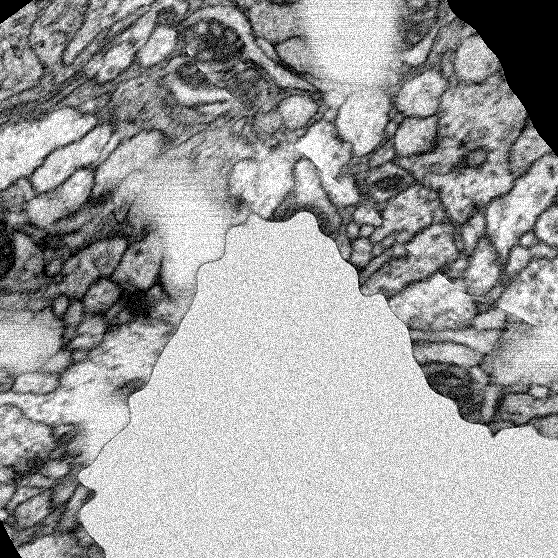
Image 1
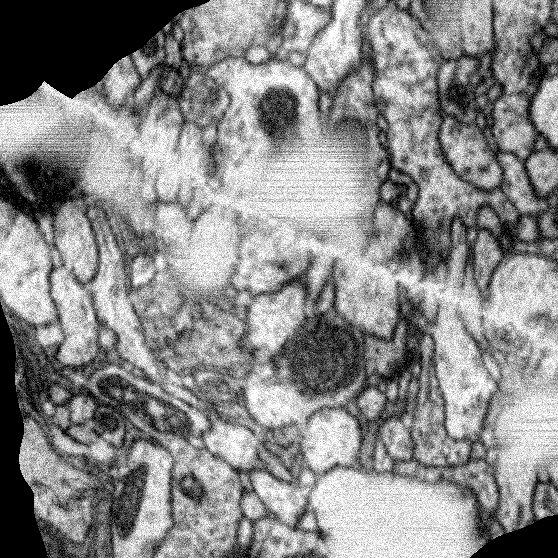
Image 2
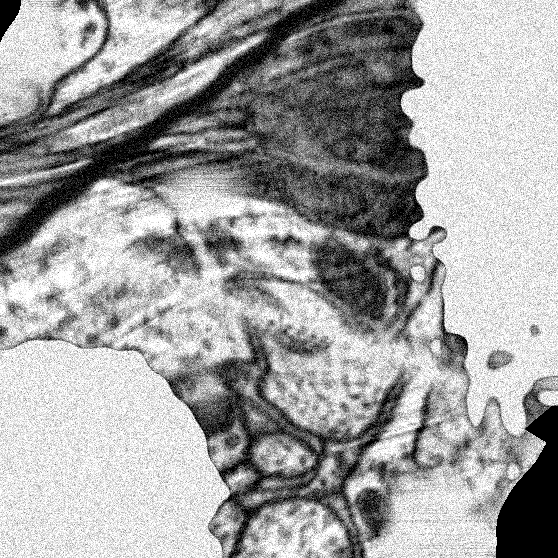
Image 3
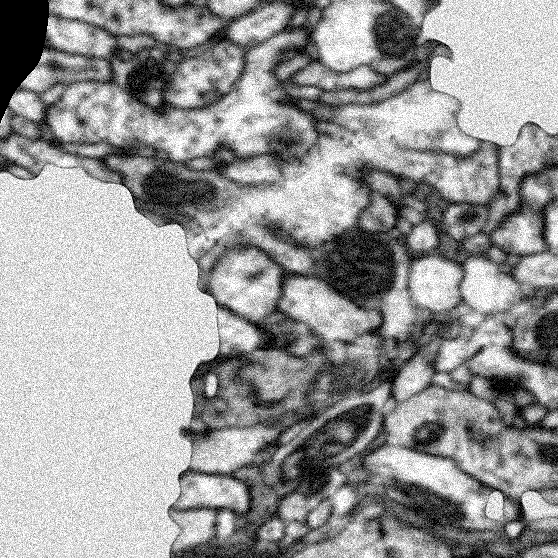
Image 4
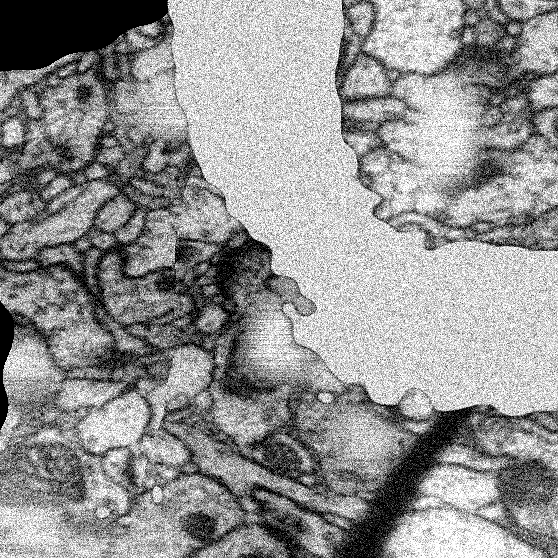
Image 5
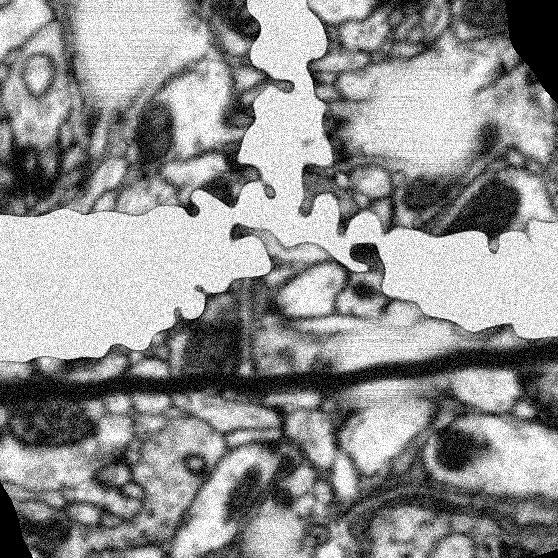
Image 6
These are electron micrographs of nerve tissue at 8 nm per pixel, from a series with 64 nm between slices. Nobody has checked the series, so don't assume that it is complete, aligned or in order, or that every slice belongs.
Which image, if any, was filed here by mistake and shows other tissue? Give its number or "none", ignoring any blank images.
3

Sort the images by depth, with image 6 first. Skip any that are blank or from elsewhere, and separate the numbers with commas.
6, 5, 2, 4, 1

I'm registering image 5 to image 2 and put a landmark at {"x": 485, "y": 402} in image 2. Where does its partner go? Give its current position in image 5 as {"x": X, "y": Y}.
{"x": 141, "y": 228}

